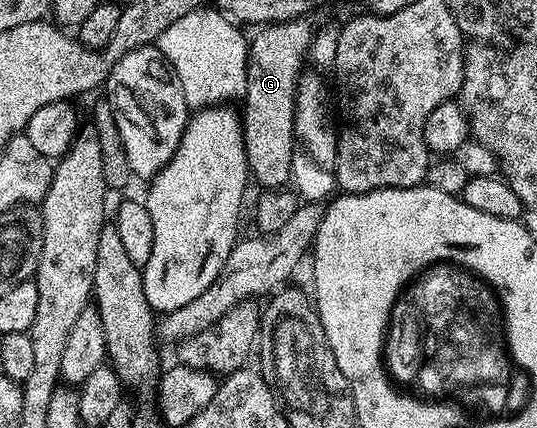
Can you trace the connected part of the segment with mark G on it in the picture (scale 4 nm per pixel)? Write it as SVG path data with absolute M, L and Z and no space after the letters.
M308 18L289 19L285 23L271 23L260 28L261 31L257 36L252 36L249 43L249 62L245 65L245 94L243 96L243 104L245 103L245 111L240 112L241 128L243 129L243 141L245 142L245 152L247 153L247 165L249 173L254 184L258 183L261 189L281 189L292 180L293 177L293 156L295 154L295 144L297 143L297 134L295 133L295 109L297 108L297 81L303 74L301 66L307 63L307 56L310 54L315 36L315 27L309 24Z

